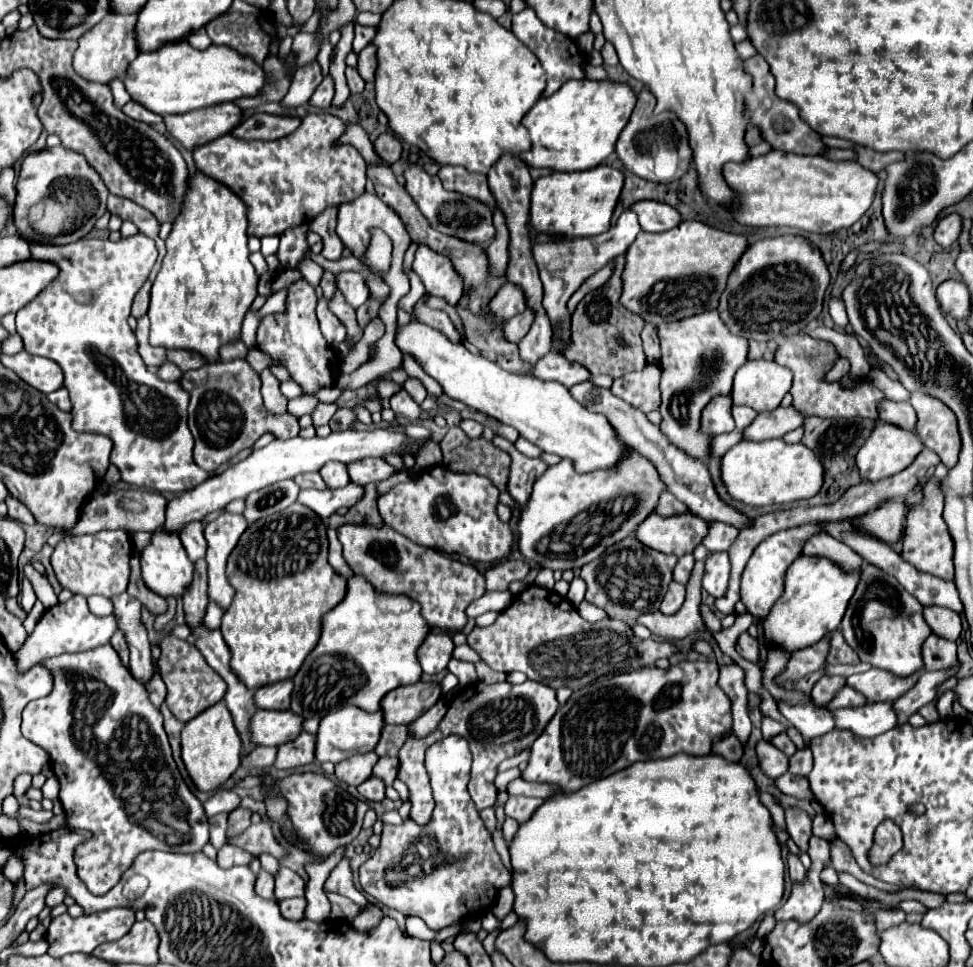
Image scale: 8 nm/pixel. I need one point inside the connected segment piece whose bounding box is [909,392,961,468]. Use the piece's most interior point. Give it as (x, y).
(936, 424)

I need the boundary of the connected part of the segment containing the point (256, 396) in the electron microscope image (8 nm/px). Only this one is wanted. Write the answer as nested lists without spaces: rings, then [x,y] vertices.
[[[231,360],[231,362],[223,362],[223,364],[205,364],[199,370],[189,370],[179,378],[179,384],[189,392],[189,430],[195,438],[195,462],[199,466],[203,466],[203,470],[223,470],[229,460],[233,456],[237,456],[241,450],[251,448],[265,432],[273,430],[277,434],[277,438],[287,440],[287,438],[295,438],[299,434],[299,422],[297,418],[283,414],[283,416],[273,416],[271,412],[267,412],[267,408],[263,406],[263,398],[261,398],[261,378],[259,374],[247,364],[247,360]]]

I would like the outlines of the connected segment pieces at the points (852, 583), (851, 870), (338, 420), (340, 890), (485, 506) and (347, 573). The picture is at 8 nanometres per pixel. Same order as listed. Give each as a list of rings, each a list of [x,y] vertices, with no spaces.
[[[799,556],[799,560],[787,570],[787,588],[783,596],[765,618],[765,644],[783,644],[783,648],[795,652],[795,648],[805,648],[811,642],[819,642],[827,632],[837,630],[859,578],[861,570],[843,572],[843,568],[829,558]]]
[[[839,838],[831,840],[831,866],[835,868],[837,874],[847,872],[847,874],[855,876],[857,880],[867,885],[879,888],[880,890],[885,890],[886,892],[898,892],[902,890],[900,886],[887,884],[873,878],[873,876],[867,876],[867,874],[865,874],[865,872],[855,864],[855,858],[851,856],[851,850],[847,848],[847,844],[843,844]]]
[[[337,410],[329,422],[331,426],[331,432],[339,432],[339,430],[349,430],[353,424],[357,422],[357,414],[353,410]]]
[[[343,858],[331,872],[331,876],[327,878],[327,882],[324,884],[324,890],[327,892],[337,893],[353,900],[355,904],[359,904],[361,912],[367,908],[367,898],[363,892],[359,892],[353,884],[353,872],[351,872],[351,866],[349,866],[349,860]]]
[[[435,466],[425,470],[413,482],[401,482],[393,486],[383,498],[379,498],[379,514],[385,524],[389,524],[391,528],[395,528],[397,532],[411,538],[417,544],[439,550],[443,554],[465,556],[471,562],[497,564],[499,560],[505,560],[513,552],[513,540],[515,540],[511,526],[503,524],[497,518],[495,512],[497,504],[499,504],[499,490],[493,486],[491,480],[479,474],[461,474],[461,472],[451,472],[443,466]]]
[[[327,526],[327,538],[329,538],[329,564],[333,566],[333,570],[337,570],[341,576],[351,578],[351,568],[345,562],[345,558],[341,556],[341,544],[337,540],[337,532],[333,528]]]

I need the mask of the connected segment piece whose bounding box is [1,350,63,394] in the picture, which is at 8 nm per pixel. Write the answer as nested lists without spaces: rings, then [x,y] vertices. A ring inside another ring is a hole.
[[[17,352],[13,356],[1,354],[1,364],[9,370],[13,370],[23,382],[27,382],[29,386],[33,386],[35,390],[49,394],[55,392],[63,386],[63,370],[47,360],[47,358],[39,358],[33,356],[29,352]]]

